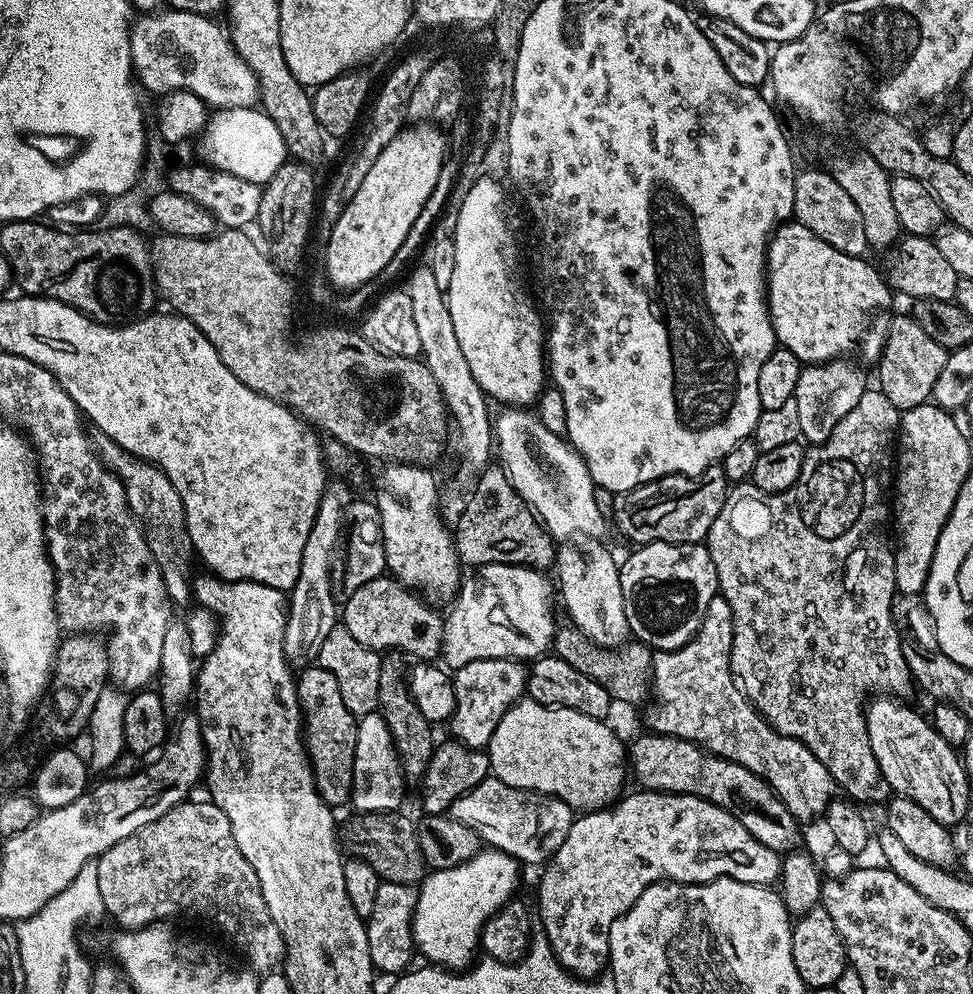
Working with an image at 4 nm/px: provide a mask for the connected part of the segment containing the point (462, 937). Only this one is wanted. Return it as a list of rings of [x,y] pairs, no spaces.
[[[491,846],[466,862],[429,871],[418,885],[412,919],[412,942],[427,963],[449,970],[464,970],[477,959],[480,931],[496,911],[517,895],[522,865],[510,854]]]

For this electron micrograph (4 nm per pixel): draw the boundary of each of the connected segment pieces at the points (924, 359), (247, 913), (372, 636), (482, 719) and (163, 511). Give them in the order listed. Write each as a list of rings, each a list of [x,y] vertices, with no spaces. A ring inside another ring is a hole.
[[[893,315],[886,334],[886,346],[878,361],[879,391],[884,392],[886,398],[890,398],[890,402],[901,410],[929,403],[934,382],[938,382],[938,374],[942,374],[942,366],[946,366],[949,355],[949,349],[938,346],[938,342],[934,342],[934,338],[930,338],[930,334],[926,334],[911,315]]]
[[[189,798],[183,804],[175,804],[170,810],[166,810],[166,814],[162,814],[162,818],[158,818],[154,822],[146,822],[146,826],[134,830],[134,834],[130,834],[130,838],[122,838],[122,842],[114,842],[114,846],[110,846],[110,850],[106,850],[95,861],[98,866],[98,890],[102,894],[105,913],[109,917],[112,915],[120,923],[121,929],[131,930],[167,921],[172,918],[168,916],[178,915],[183,908],[193,908],[198,915],[213,920],[236,943],[237,950],[249,960],[245,961],[257,973],[263,974],[279,969],[284,958],[284,943],[278,926],[274,926],[274,918],[270,918],[270,910],[266,910],[266,898],[262,898],[262,886],[258,886],[258,874],[254,874],[254,866],[250,866],[250,862],[246,862],[246,858],[242,858],[242,850],[238,850],[238,842],[234,842],[234,830],[230,830],[230,818],[226,818],[226,814],[222,814],[222,810],[218,810],[216,804],[207,799],[204,799],[205,801],[196,799]]]
[[[385,574],[366,582],[366,586],[358,586],[358,590],[347,593],[346,599],[348,601],[345,604],[343,601],[342,604],[342,626],[346,630],[350,630],[350,635],[357,642],[362,642],[362,646],[373,648],[378,653],[383,653],[385,650],[399,650],[401,653],[409,652],[410,655],[416,656],[412,658],[420,662],[432,662],[441,655],[444,647],[445,617],[441,613],[439,616],[431,608],[433,605],[427,599],[421,598],[413,589],[407,588],[391,575]]]
[[[486,658],[478,662],[466,662],[466,666],[455,669],[452,689],[456,695],[456,705],[452,711],[450,727],[459,743],[487,749],[490,738],[502,722],[502,714],[525,695],[528,687],[528,668],[518,660]]]
[[[99,437],[96,449],[105,467],[122,480],[127,504],[137,519],[143,522],[147,545],[158,562],[163,581],[166,582],[168,597],[172,599],[172,603],[189,607],[194,596],[192,587],[194,571],[192,572],[191,566],[192,562],[195,563],[196,555],[193,543],[190,542],[185,511],[178,490],[174,489],[173,483],[159,467],[125,452],[114,441]]]

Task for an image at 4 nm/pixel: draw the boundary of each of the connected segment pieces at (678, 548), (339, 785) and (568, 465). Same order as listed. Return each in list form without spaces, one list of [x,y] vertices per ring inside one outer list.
[[[654,542],[641,544],[620,564],[622,602],[626,606],[628,631],[639,643],[648,645],[656,652],[678,650],[702,626],[710,598],[720,591],[718,574],[714,570],[714,558],[710,558],[707,547],[698,544],[667,544]]]
[[[305,667],[296,681],[296,693],[300,699],[302,735],[318,794],[330,806],[347,805],[352,790],[357,717],[353,716],[350,710],[346,710],[346,702],[342,702],[338,682],[334,674],[330,674],[330,670],[325,668]]]
[[[504,406],[499,409],[500,413],[495,413],[494,416],[494,452],[498,457],[499,467],[503,468],[504,473],[510,478],[512,485],[514,486],[516,493],[518,493],[521,498],[523,498],[528,507],[536,513],[536,516],[539,518],[541,524],[544,525],[544,529],[552,535],[553,540],[557,542],[572,542],[577,538],[575,536],[592,536],[588,538],[600,538],[600,535],[604,532],[604,516],[606,520],[606,512],[603,507],[601,507],[596,501],[596,492],[597,487],[596,483],[590,478],[588,473],[588,464],[580,457],[579,452],[568,443],[567,439],[559,431],[555,432],[552,428],[547,428],[538,417],[532,413],[532,410],[529,410],[524,406]]]

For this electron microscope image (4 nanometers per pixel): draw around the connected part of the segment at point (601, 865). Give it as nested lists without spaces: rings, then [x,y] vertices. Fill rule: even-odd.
[[[629,791],[627,794],[621,795],[611,806],[588,810],[583,814],[577,815],[570,826],[570,834],[566,834],[566,838],[562,838],[562,846],[558,846],[558,850],[551,860],[543,865],[542,871],[544,873],[540,876],[540,889],[536,892],[536,900],[540,903],[538,920],[539,923],[540,920],[544,923],[544,928],[542,928],[543,935],[547,936],[548,944],[551,945],[560,964],[567,972],[571,972],[573,976],[595,978],[605,971],[608,964],[610,926],[614,926],[616,919],[624,914],[626,910],[630,910],[630,906],[634,906],[638,894],[642,894],[642,890],[646,890],[651,884],[659,884],[661,882],[705,884],[711,880],[717,880],[719,876],[728,876],[738,882],[772,886],[780,879],[781,853],[770,850],[770,846],[762,846],[762,842],[758,842],[758,838],[754,838],[754,834],[750,834],[746,830],[746,826],[742,826],[742,822],[738,822],[738,818],[734,818],[726,810],[714,806],[709,800],[703,800],[697,796],[687,796],[681,792],[635,791],[632,793]]]

